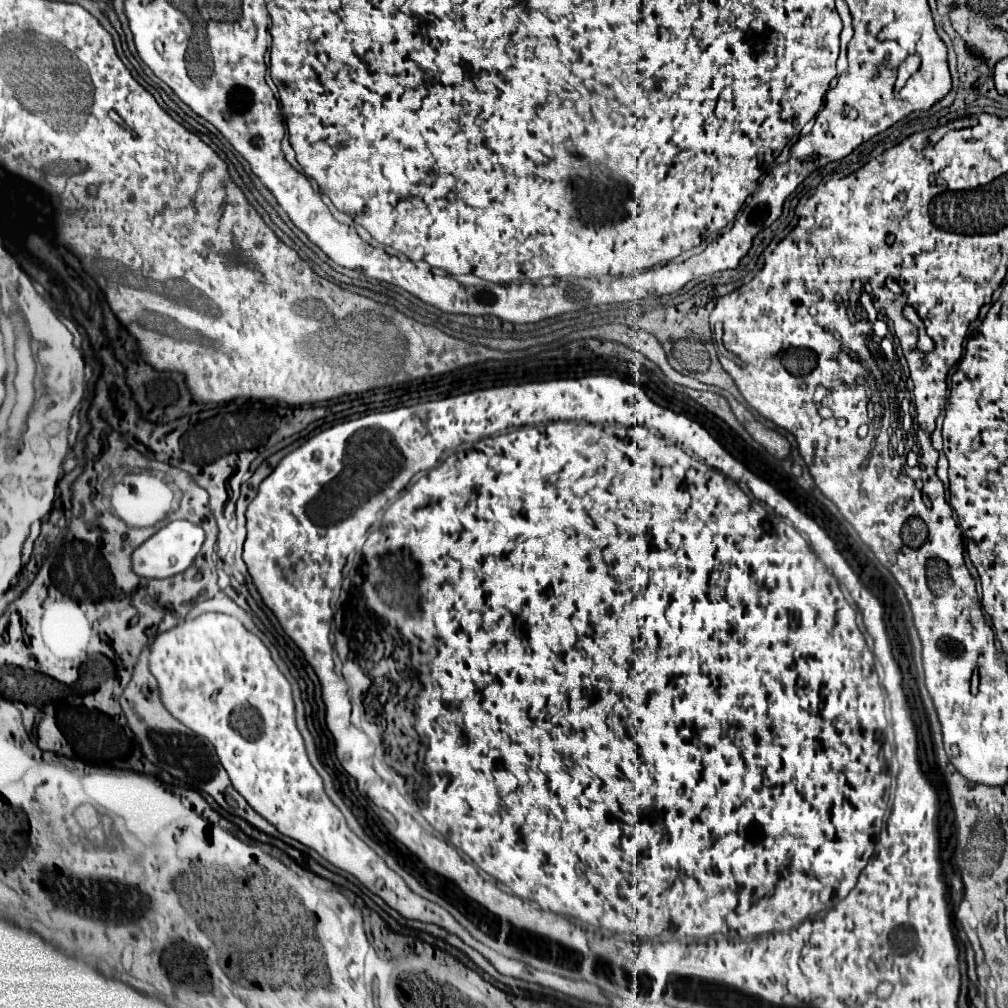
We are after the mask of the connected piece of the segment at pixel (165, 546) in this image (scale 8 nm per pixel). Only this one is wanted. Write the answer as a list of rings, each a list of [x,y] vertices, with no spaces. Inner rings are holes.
[[[187,520],[169,522],[157,534],[153,534],[149,540],[145,540],[141,546],[135,548],[131,568],[141,578],[169,578],[169,576],[181,574],[185,572],[185,568],[191,566],[203,540],[205,540],[205,532],[197,524],[187,522]]]

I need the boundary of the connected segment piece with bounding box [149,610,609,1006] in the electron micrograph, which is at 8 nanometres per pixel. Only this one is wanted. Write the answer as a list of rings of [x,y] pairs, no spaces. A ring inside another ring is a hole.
[[[245,610],[243,612],[249,616],[253,630],[233,616],[209,612],[193,620],[183,620],[175,628],[157,634],[153,644],[149,646],[149,670],[157,678],[157,690],[167,712],[171,712],[199,736],[205,736],[215,746],[219,762],[227,770],[233,788],[247,800],[247,804],[269,824],[273,824],[281,834],[301,842],[307,848],[313,848],[333,866],[353,874],[367,890],[383,898],[385,904],[397,910],[403,918],[437,924],[449,934],[461,938],[465,944],[483,954],[499,974],[535,982],[553,990],[555,986],[561,986],[561,992],[567,996],[607,1006],[609,998],[595,984],[583,980],[567,980],[557,974],[541,972],[517,960],[505,958],[503,952],[508,952],[509,944],[505,944],[505,938],[500,933],[495,939],[499,942],[497,950],[483,946],[479,940],[469,936],[469,932],[465,932],[465,928],[461,928],[461,924],[457,924],[457,920],[447,910],[411,892],[401,878],[401,866],[393,856],[383,852],[383,860],[387,862],[385,864],[371,850],[369,836],[365,836],[363,828],[345,806],[335,787],[333,775],[319,758],[318,749],[306,724],[305,708],[297,681],[269,638],[256,626],[252,616]],[[241,704],[249,704],[249,708],[257,712],[257,720],[261,720],[261,732],[257,732],[257,736],[245,736],[245,732],[237,732],[237,722],[243,722],[243,712],[247,712],[245,708],[241,708]]]

